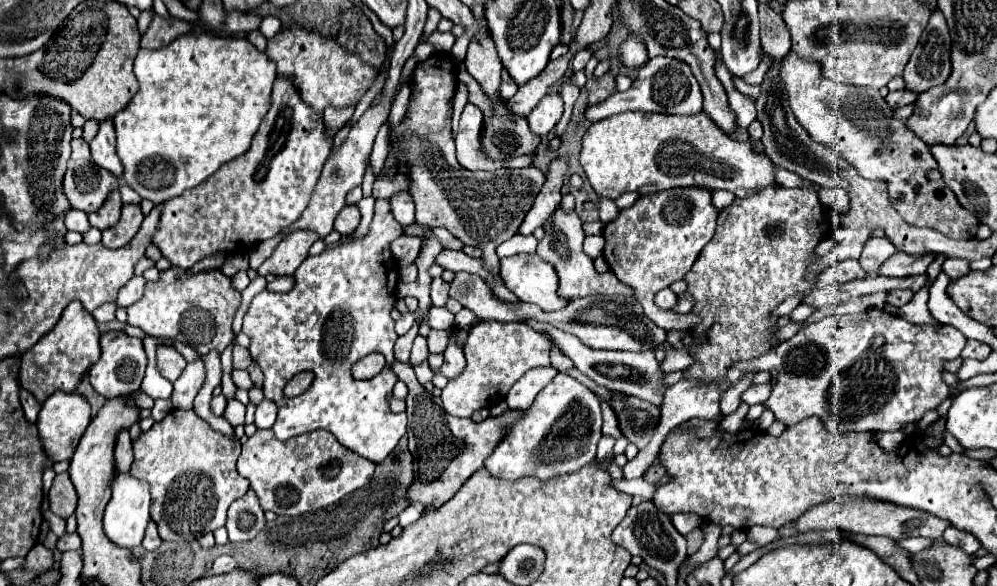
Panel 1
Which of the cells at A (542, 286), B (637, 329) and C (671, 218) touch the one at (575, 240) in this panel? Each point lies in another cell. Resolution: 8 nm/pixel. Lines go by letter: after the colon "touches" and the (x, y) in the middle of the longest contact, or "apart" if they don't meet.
A: touches (556, 274)
B: touches (603, 294)
C: touches (622, 282)

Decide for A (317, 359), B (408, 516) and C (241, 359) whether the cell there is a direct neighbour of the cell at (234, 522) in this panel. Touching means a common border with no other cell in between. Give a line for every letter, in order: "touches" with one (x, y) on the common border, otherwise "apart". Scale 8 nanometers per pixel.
A: apart
B: apart
C: apart

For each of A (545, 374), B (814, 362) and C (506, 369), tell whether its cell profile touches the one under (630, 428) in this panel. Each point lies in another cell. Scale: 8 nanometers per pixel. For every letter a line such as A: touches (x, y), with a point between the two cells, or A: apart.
A: apart
B: touches (655, 430)
C: apart

